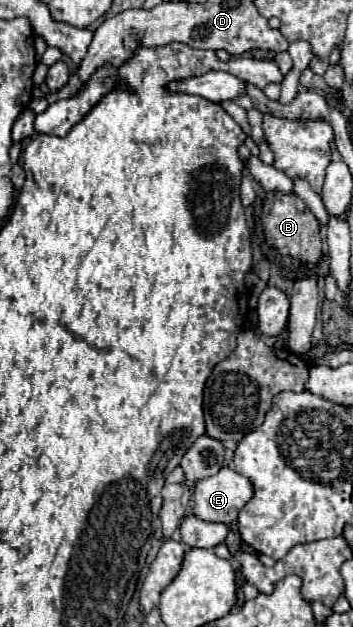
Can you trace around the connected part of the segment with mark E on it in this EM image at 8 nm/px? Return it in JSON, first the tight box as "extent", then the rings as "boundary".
{"extent":[194,467,252,523],"boundary":[[[222,467],[216,475],[206,477],[194,487],[194,515],[202,521],[230,523],[238,517],[238,511],[252,499],[252,483]]]}

